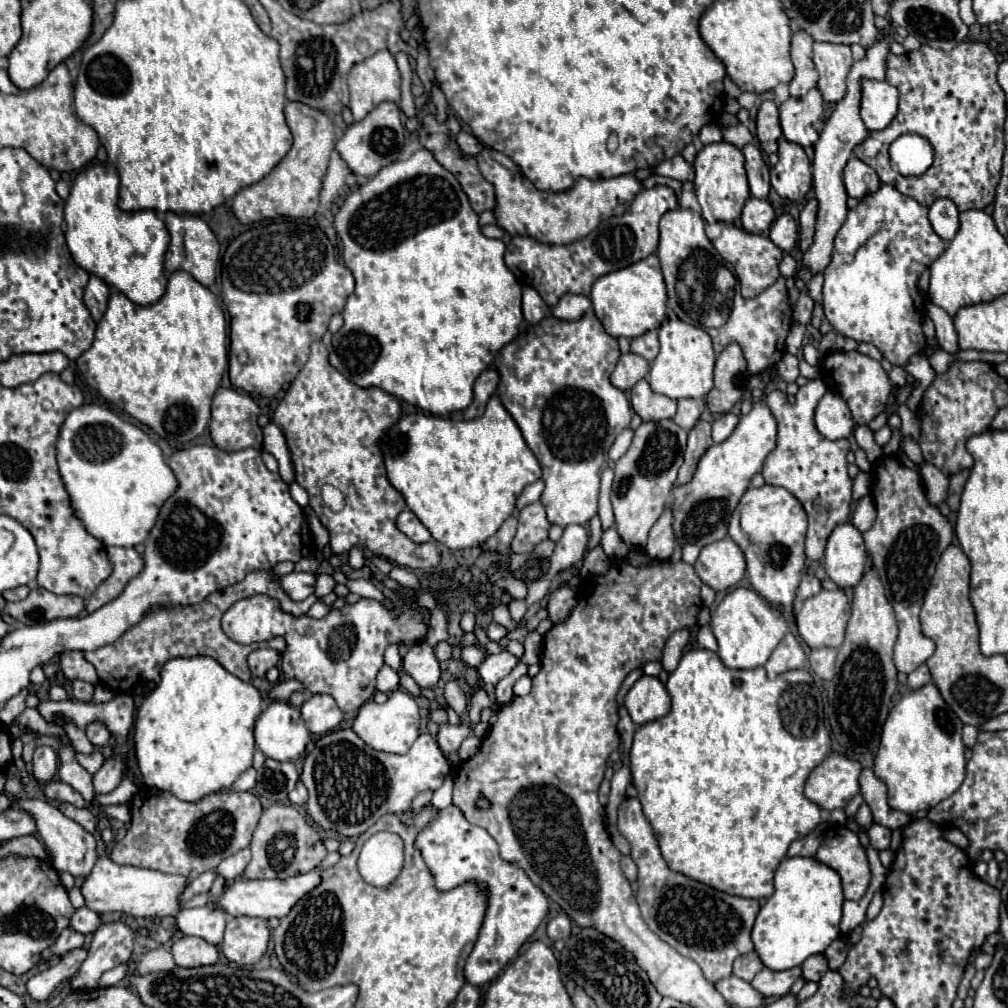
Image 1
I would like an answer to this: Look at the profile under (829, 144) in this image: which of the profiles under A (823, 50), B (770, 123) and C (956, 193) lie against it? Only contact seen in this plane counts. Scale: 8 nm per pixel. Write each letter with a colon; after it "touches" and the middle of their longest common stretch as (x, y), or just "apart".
A: touches (845, 85)
B: apart
C: touches (885, 65)

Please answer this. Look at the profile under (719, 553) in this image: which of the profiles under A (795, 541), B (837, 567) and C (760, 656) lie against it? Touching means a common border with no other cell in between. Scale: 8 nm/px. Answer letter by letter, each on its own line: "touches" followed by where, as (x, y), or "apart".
A: touches (742, 552)
B: apart
C: touches (733, 587)

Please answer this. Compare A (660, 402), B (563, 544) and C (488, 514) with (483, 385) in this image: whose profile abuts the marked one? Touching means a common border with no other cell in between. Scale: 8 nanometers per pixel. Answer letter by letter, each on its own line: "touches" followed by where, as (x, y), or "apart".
A: apart
B: apart
C: touches (481, 414)

